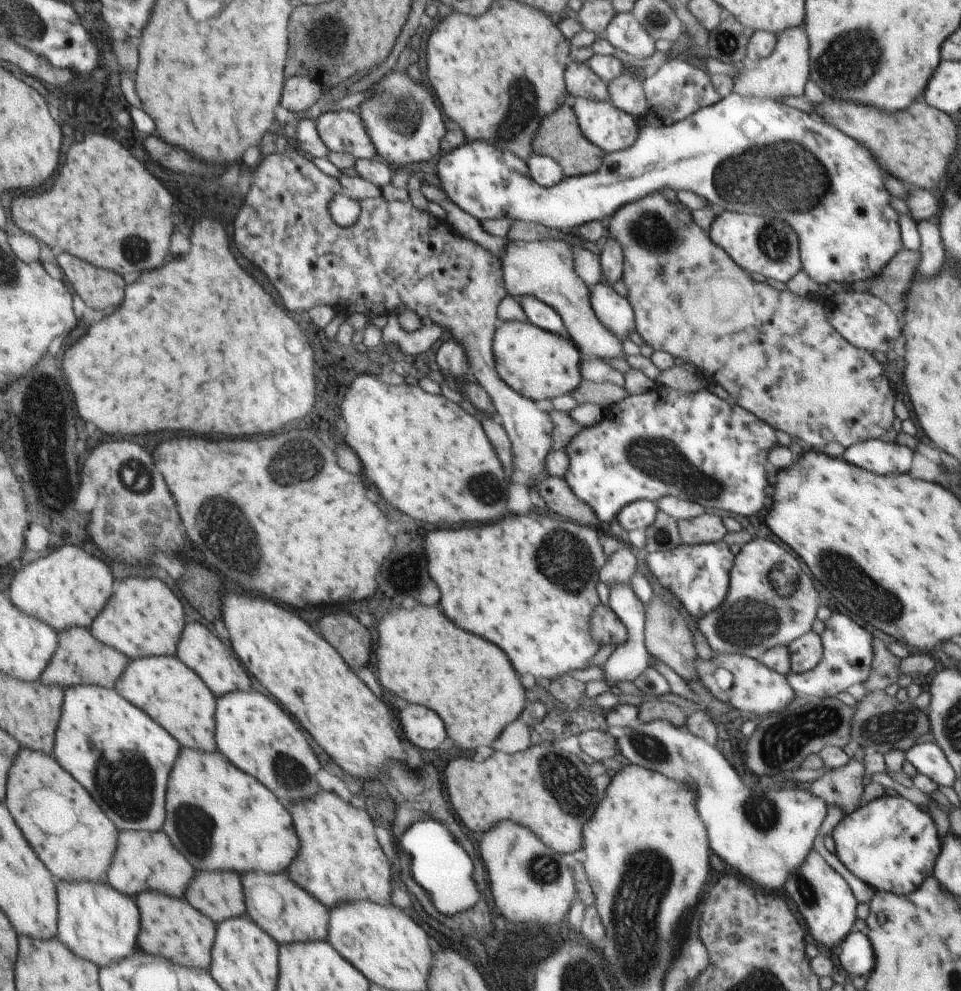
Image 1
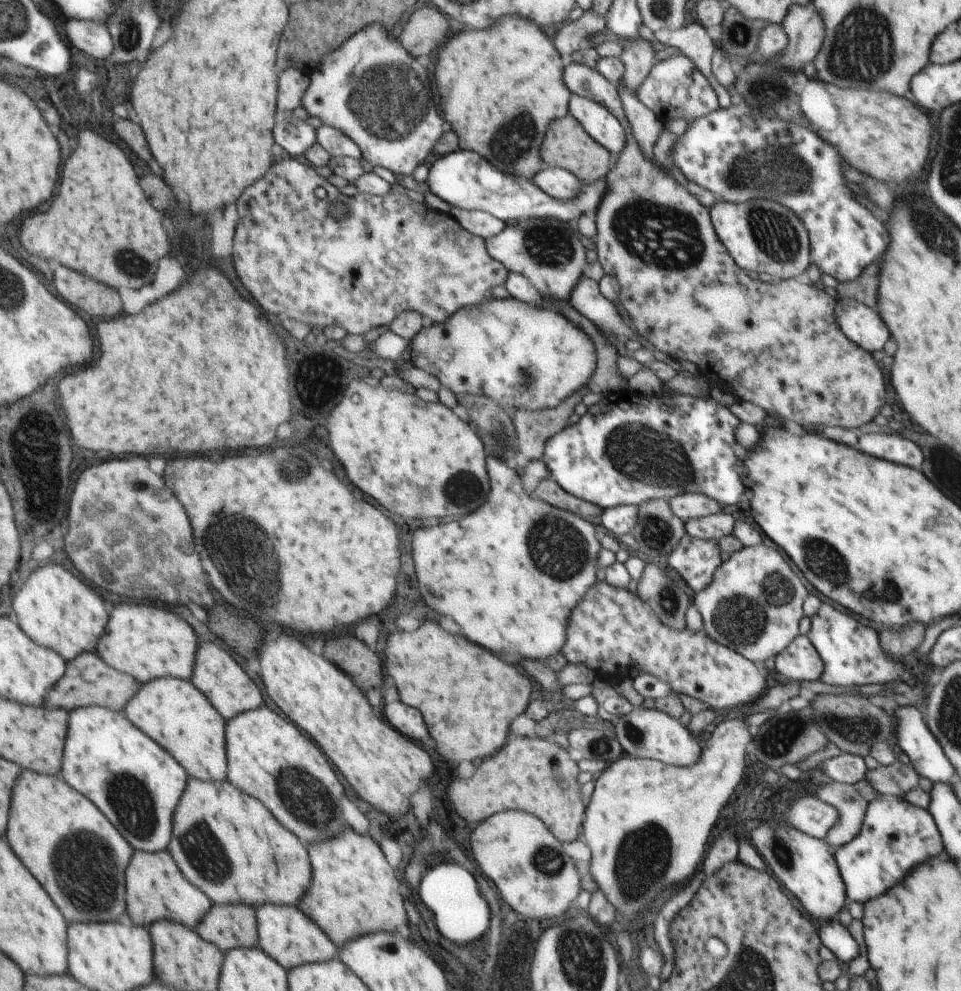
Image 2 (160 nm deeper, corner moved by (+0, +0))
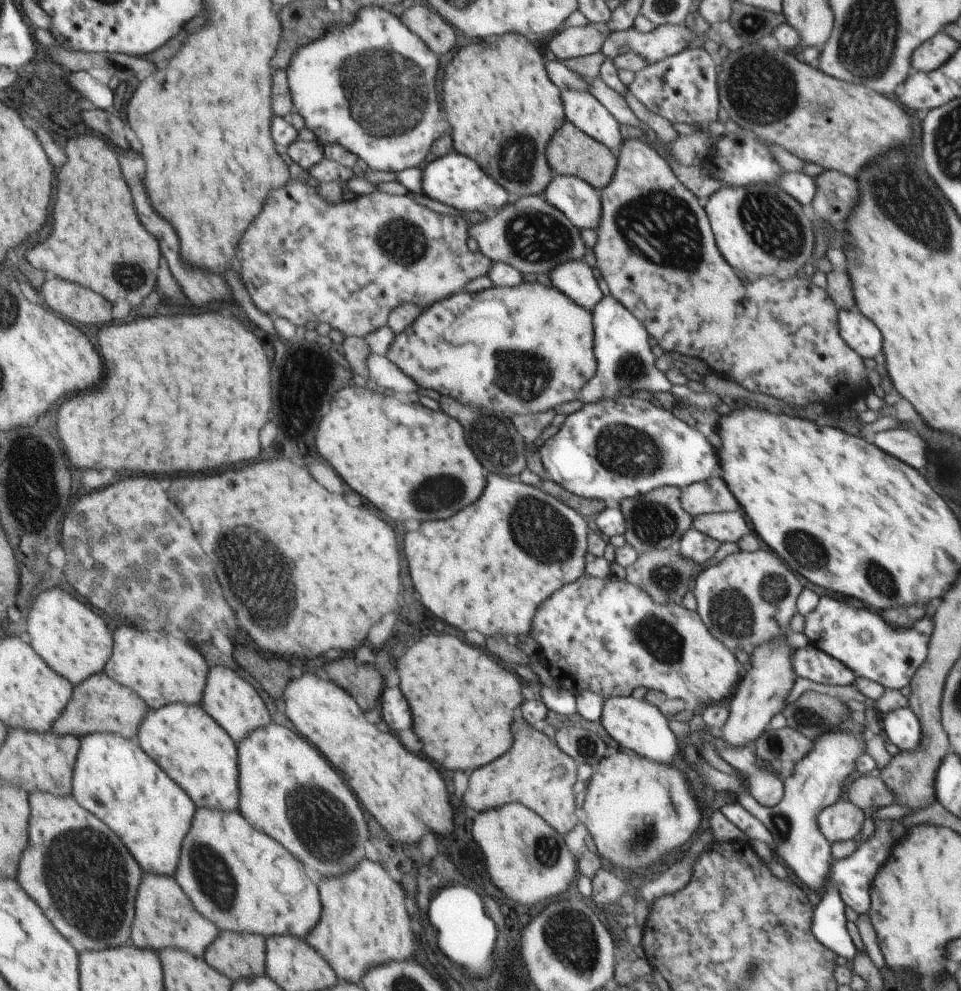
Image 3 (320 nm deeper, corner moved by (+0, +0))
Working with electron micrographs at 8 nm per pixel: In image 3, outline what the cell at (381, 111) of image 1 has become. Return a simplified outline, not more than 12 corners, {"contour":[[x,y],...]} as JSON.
{"contour":[[362,7],[295,50],[293,108],[369,168],[448,128],[438,58]]}

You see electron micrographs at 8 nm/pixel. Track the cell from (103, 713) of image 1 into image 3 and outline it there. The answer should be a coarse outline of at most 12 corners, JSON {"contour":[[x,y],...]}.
{"contour":[[80,737],[72,796],[172,877],[196,812],[140,750]]}

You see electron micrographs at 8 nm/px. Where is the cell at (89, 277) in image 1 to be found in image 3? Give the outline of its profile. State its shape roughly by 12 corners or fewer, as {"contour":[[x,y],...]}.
{"contour":[[52,278],[45,306],[80,326],[112,322],[100,294]]}

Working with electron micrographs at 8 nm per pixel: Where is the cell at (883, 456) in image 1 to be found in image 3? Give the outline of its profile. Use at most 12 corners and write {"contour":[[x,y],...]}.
{"contour":[[898,428],[878,432],[874,444],[920,472],[929,463],[918,434]]}

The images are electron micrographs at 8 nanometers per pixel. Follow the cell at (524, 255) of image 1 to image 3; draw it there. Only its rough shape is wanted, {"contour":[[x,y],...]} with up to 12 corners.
{"contour":[[542,196],[469,225],[487,259],[549,274],[582,259],[579,228]]}

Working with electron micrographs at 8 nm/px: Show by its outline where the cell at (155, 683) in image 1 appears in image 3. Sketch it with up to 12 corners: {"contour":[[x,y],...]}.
{"contour":[[201,706],[136,741],[196,806],[238,810],[237,746]]}

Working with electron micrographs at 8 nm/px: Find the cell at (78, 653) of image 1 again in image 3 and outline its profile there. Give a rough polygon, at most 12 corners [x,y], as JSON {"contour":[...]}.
{"contour":[[106,673],[73,687],[52,730],[136,740],[147,704]]}

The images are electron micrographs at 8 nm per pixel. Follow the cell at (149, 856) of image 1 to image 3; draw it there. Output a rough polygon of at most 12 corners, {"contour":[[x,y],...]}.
{"contour":[[143,874],[129,941],[202,959],[219,934],[172,877]]}

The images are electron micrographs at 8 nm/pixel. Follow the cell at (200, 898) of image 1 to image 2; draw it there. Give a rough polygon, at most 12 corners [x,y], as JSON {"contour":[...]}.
{"contour":[[213,905],[195,931],[224,956],[259,946],[254,908]]}

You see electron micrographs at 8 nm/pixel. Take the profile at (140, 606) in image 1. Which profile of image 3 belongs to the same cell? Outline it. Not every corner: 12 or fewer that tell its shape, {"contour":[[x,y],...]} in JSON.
{"contour":[[122,625],[105,668],[148,709],[201,706],[210,669],[164,629]]}

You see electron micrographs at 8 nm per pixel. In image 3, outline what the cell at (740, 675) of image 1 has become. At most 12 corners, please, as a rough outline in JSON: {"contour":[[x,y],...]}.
{"contour":[[582,575],[531,636],[562,691],[727,701],[740,663],[683,604]]}

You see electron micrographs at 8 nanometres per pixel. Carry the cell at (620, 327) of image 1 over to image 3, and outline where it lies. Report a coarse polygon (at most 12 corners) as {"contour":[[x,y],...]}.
{"contour":[[582,259],[549,270],[553,286],[590,312],[603,297]]}

